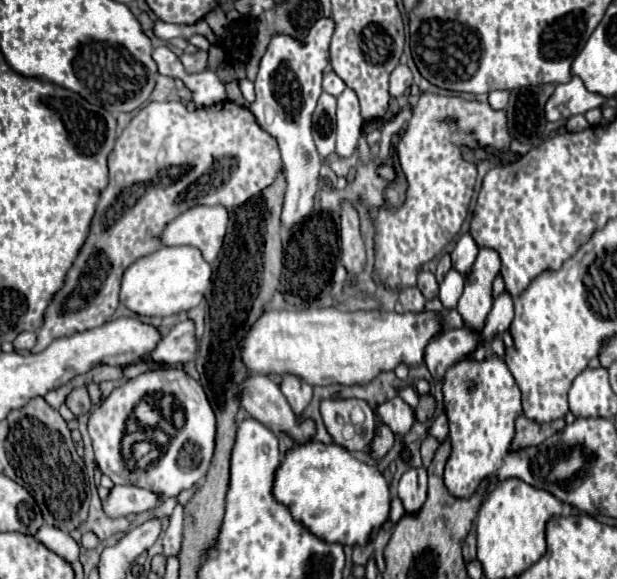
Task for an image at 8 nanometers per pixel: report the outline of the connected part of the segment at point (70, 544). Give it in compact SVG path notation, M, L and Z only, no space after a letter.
M43 524L39 528L39 532L35 534L35 538L39 542L43 542L49 550L53 550L55 554L59 554L61 558L65 558L67 562L75 562L79 560L79 544L71 538L69 532L63 532L55 526Z

